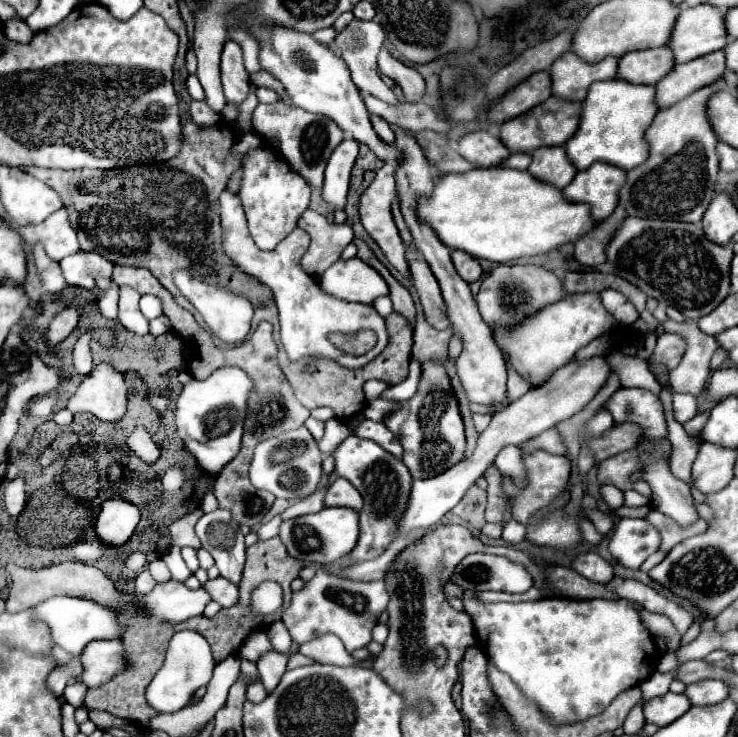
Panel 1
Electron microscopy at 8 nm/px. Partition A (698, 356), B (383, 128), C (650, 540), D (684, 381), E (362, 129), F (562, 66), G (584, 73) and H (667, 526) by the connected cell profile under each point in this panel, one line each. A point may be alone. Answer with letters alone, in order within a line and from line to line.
A D
B
C
E
F G
H

